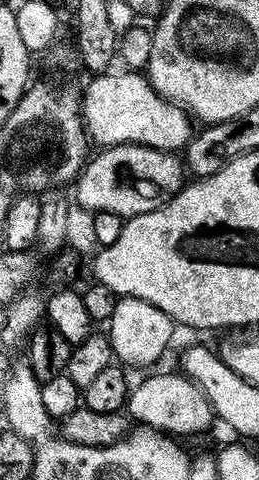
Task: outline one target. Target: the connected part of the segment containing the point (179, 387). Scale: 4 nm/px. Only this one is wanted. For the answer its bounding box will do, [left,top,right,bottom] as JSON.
[127,371,215,438]

